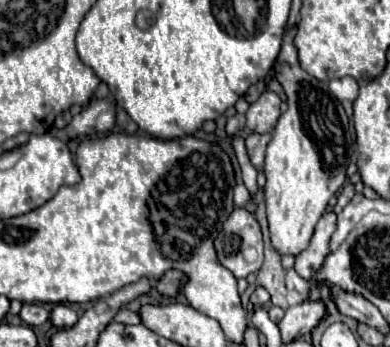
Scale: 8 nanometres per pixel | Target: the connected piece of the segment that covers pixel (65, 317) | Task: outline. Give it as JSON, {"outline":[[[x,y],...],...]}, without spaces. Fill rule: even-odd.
{"outline":[[[59,304],[59,306],[53,308],[53,312],[51,312],[51,324],[55,328],[59,328],[59,330],[61,328],[71,328],[75,322],[77,322],[77,314],[69,306]]]}

